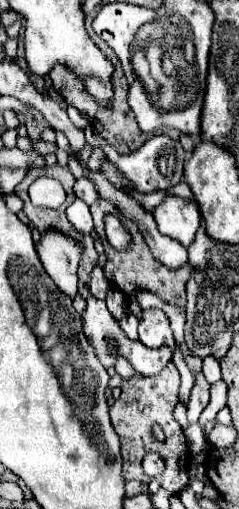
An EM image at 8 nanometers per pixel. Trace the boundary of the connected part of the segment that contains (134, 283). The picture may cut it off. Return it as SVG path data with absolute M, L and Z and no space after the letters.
M99 199L99 201L95 201L95 203L91 205L91 215L93 215L93 221L95 221L95 231L97 231L99 239L101 239L103 247L105 247L105 255L107 255L107 263L103 265L105 277L107 277L107 281L109 281L111 285L115 285L121 293L125 293L125 297L129 299L129 311L140 320L142 309L135 302L135 291L139 291L139 289L149 291L149 293L155 293L155 295L161 297L165 303L185 307L185 301L187 301L187 299L185 299L185 283L187 283L187 279L189 279L193 267L187 263L187 265L183 265L183 267L179 267L179 269L169 269L169 267L165 267L161 261L155 261L155 257L151 255L151 251L149 251L149 247L147 247L147 243L145 243L145 239L143 239L143 235L141 235L139 229L137 229L137 223L133 223L133 221L123 221L123 223L127 225L127 229L131 231L131 235L133 235L131 247L129 247L127 251L115 251L115 249L107 243L105 231L103 231L103 217L105 217L109 211L113 211L117 217L121 215L119 209L117 209L113 203L109 203L109 201Z

